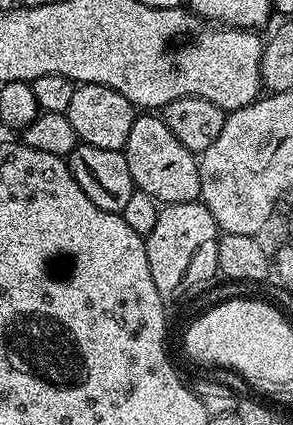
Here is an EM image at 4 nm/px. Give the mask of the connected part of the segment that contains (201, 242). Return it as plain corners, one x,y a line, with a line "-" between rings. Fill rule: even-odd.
199,200
160,207
157,226
153,226
145,239
149,274
153,274
153,286
157,286
157,294
161,294
165,302
179,300
190,292
198,293
216,279
219,270
217,246
220,235
213,214
209,214
209,210

